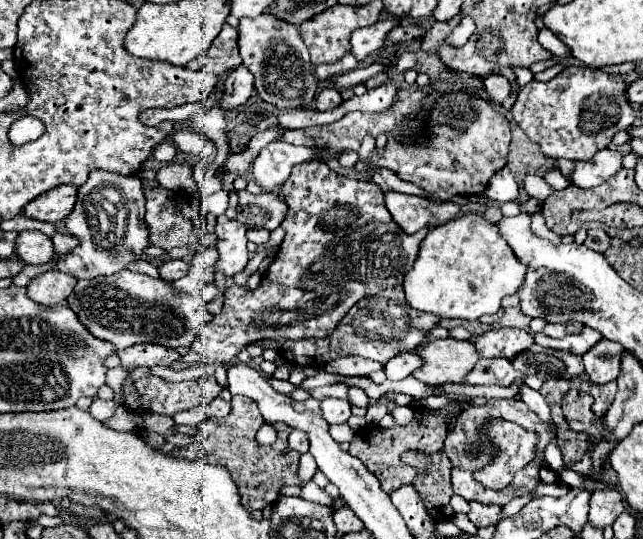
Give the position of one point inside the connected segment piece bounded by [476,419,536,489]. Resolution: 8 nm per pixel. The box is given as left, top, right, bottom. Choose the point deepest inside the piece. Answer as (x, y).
(516, 446)

